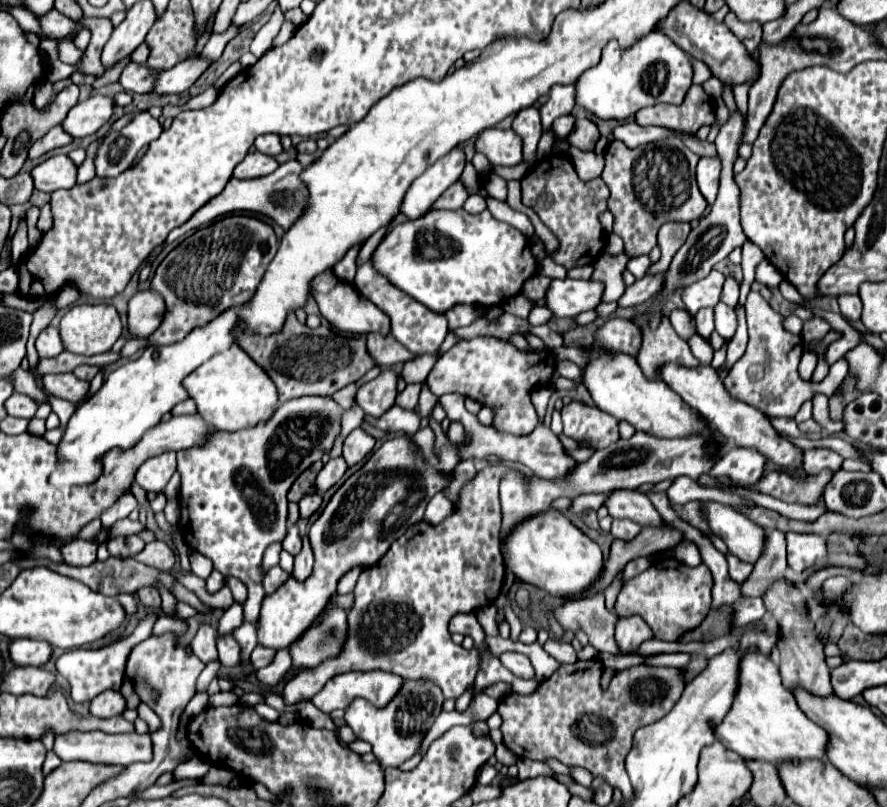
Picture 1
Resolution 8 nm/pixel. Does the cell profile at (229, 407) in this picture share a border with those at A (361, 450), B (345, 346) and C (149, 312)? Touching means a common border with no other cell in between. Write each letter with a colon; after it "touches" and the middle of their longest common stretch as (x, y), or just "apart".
A: apart
B: touches (263, 370)
C: apart

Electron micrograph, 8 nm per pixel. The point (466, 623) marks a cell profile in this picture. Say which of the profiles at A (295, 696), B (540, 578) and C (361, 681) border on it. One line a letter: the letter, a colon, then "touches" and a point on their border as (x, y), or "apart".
A: touches (455, 614)
B: apart
C: apart

